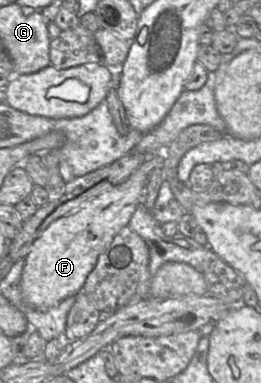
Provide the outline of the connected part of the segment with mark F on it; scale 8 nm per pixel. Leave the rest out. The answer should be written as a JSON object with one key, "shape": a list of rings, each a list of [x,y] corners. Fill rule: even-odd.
{"shape":[[[139,167],[121,184],[87,201],[75,211],[52,222],[35,240],[24,258],[20,289],[24,301],[39,310],[74,297],[84,286],[98,257],[116,234],[128,225],[139,204],[143,204],[146,174]]]}

